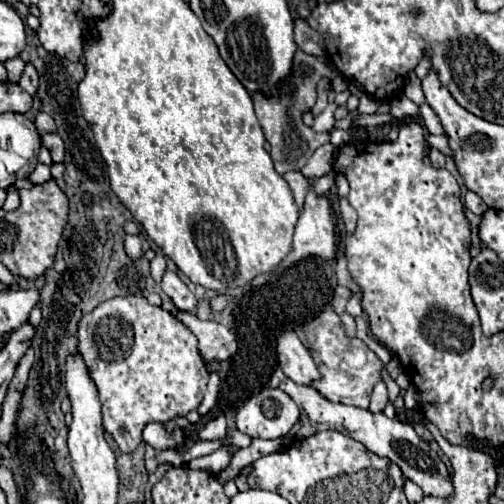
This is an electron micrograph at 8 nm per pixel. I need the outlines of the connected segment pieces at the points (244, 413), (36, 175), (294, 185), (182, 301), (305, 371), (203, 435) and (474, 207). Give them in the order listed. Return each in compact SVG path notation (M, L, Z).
M264 388L236 412L234 424L250 438L276 440L286 436L298 418L300 412L286 392L280 388Z
M38 164L36 166L36 170L32 172L32 176L28 176L28 180L32 180L34 184L42 184L42 182L46 182L50 180L52 176L50 176L50 168L46 166L46 164Z
M286 172L286 174L284 174L284 180L288 182L288 186L290 186L292 194L294 194L296 204L298 204L298 206L300 206L300 210L302 210L304 192L308 190L308 180L306 180L306 178L304 178L300 172Z
M166 270L164 278L162 278L162 290L172 298L172 302L176 304L178 310L196 316L198 300L196 300L196 296L188 290L188 286L174 272Z
M284 328L278 336L278 360L282 372L302 386L312 386L316 380L320 380L320 372L310 356L310 352L304 348L300 338L294 330Z
M218 416L218 418L210 420L210 422L198 432L198 440L200 440L200 442L204 442L204 440L216 442L216 440L222 440L226 434L228 434L226 420L224 420L224 416Z
M468 192L466 194L466 208L470 208L476 216L482 216L488 210L488 206L474 192Z

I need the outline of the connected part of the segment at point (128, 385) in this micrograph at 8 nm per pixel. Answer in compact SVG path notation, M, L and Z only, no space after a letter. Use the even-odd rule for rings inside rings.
M124 296L110 298L100 304L94 312L86 314L78 324L78 352L82 354L90 378L98 388L102 402L104 430L110 432L122 454L130 454L142 442L142 432L148 424L168 424L178 416L186 416L190 410L196 410L206 392L210 372L198 352L198 338L170 312L148 306L146 298Z

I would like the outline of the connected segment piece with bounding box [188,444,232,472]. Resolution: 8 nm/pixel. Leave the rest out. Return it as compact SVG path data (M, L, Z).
M222 444L216 452L212 452L210 456L202 456L192 460L188 466L190 468L210 468L212 472L222 472L224 468L230 466L232 462L232 446L230 444Z

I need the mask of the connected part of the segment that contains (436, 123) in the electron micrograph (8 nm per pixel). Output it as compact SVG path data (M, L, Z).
M428 104L420 106L420 116L422 116L424 128L428 130L428 134L446 134L442 128L442 122L438 120L438 116L434 114L434 110Z

